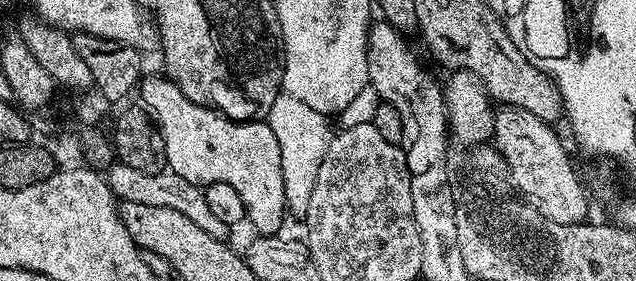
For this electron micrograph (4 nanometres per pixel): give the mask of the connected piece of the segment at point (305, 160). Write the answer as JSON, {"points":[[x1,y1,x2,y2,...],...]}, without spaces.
{"points":[[286,92,270,107,266,124,274,131,282,151,282,173,284,190,288,199,288,213,298,219,304,219,310,206,310,195,314,192,315,180,318,179,319,167,332,141,333,130,328,130,329,118,323,113,306,107,299,99,294,99]]}

